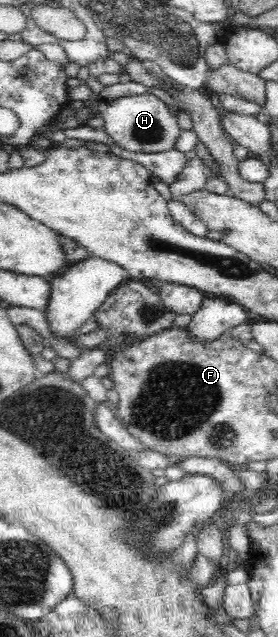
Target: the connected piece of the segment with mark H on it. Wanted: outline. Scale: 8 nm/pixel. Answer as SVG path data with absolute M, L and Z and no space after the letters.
M152 93L121 96L115 100L110 100L102 107L102 117L104 120L103 130L106 131L109 138L114 144L131 152L154 153L173 149L181 132L177 117L171 114L171 107Z

